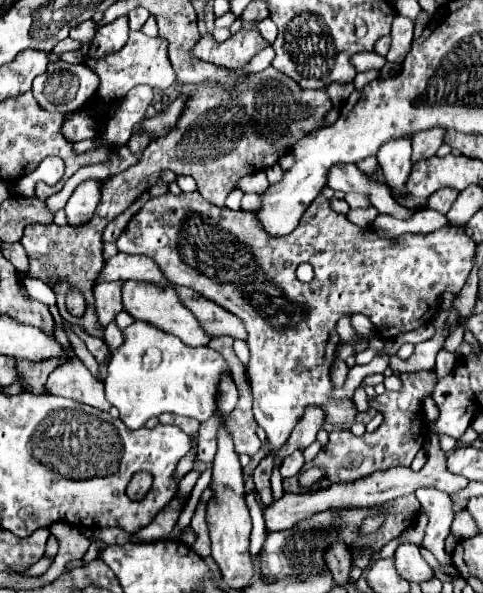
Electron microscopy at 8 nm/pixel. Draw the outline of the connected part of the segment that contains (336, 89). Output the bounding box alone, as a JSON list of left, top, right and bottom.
[327,82,355,108]

